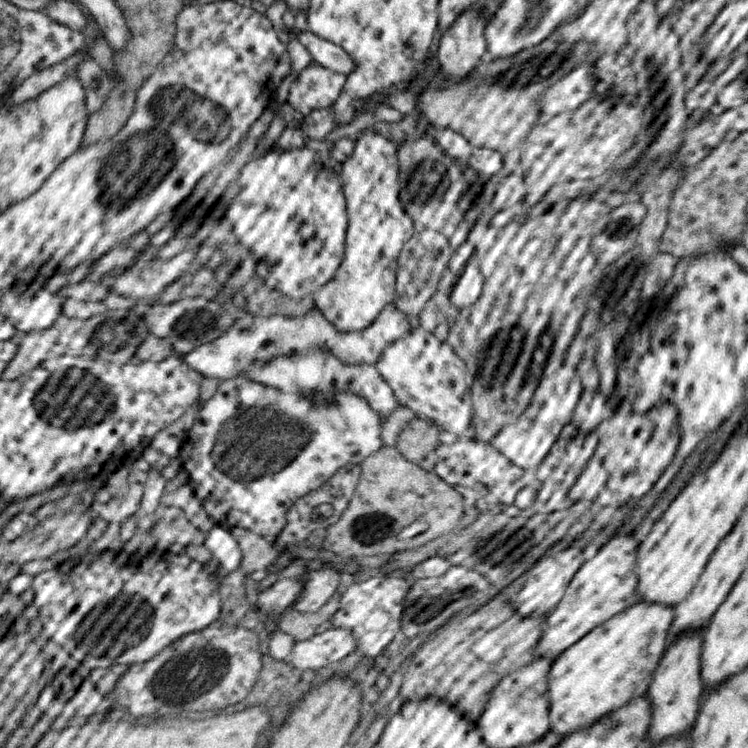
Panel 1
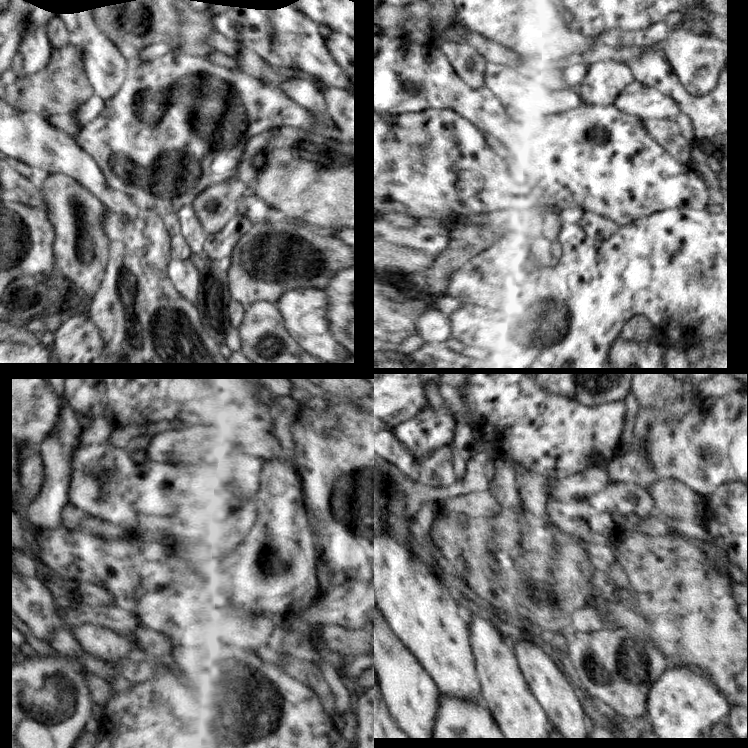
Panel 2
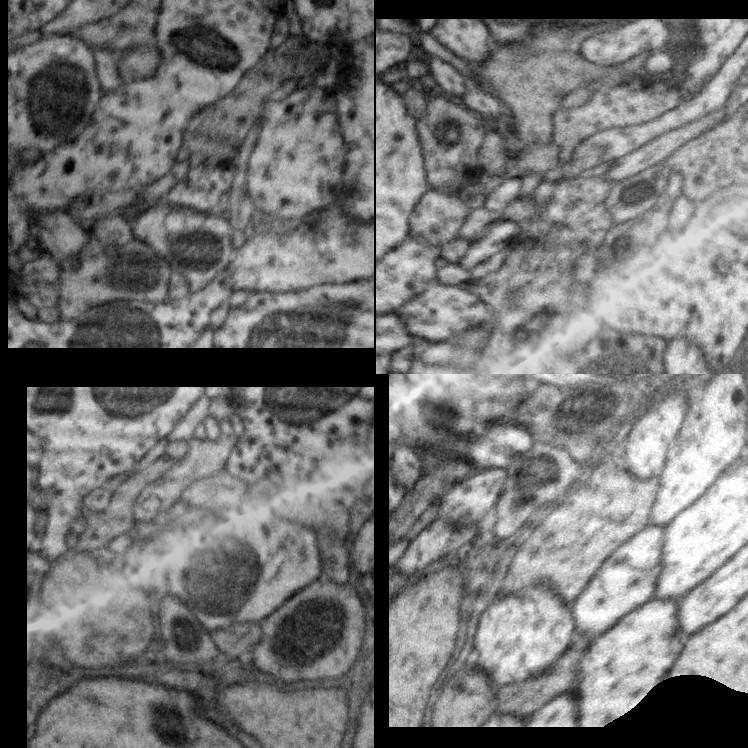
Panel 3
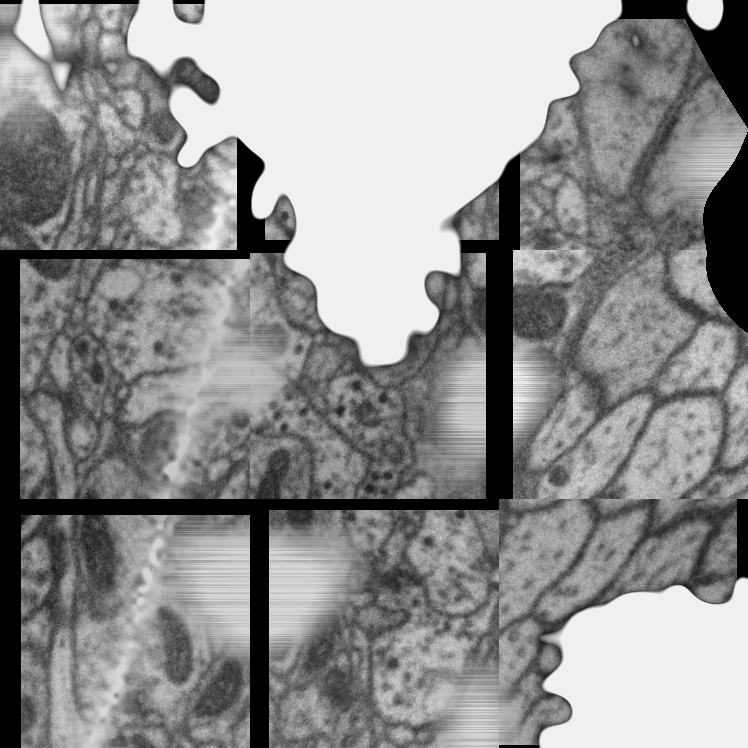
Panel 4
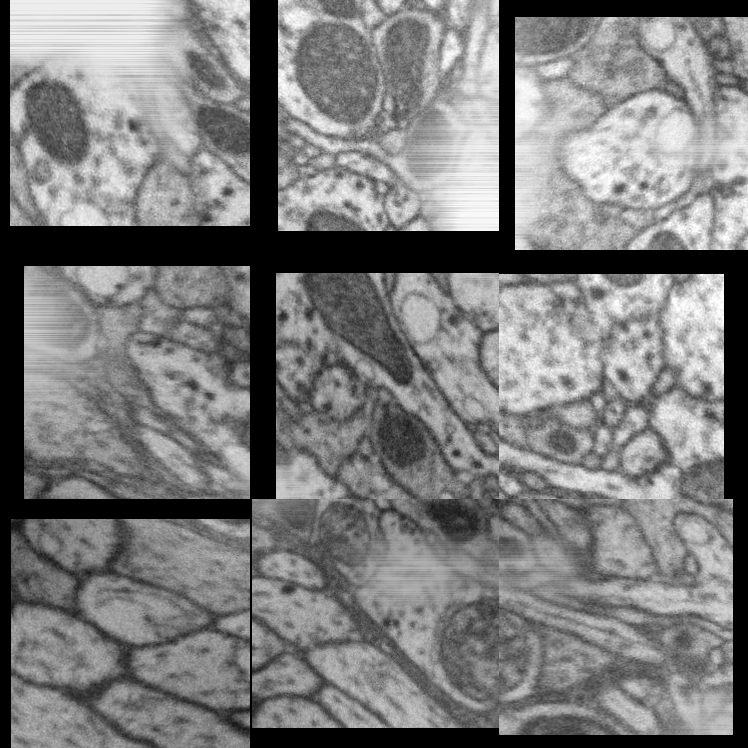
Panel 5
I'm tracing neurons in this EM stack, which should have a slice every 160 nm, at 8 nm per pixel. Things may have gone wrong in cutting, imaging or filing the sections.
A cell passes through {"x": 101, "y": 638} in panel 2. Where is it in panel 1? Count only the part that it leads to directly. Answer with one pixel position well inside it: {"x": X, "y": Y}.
{"x": 298, "y": 212}

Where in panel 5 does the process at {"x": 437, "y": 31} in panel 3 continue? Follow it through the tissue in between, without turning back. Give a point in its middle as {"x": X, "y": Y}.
{"x": 646, "y": 450}

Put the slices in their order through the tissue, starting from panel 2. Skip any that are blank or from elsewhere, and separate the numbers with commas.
2, 4, 1, 3, 5

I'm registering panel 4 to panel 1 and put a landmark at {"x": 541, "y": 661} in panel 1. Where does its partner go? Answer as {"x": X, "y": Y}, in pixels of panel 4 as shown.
{"x": 636, "y": 414}

